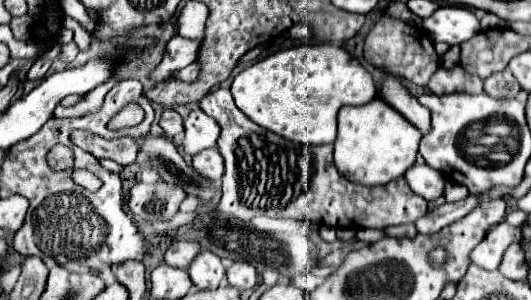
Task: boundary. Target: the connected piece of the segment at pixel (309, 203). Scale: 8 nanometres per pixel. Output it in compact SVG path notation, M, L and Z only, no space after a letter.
M230 89L210 91L200 109L214 117L222 127L218 149L224 157L224 181L222 199L218 209L222 213L236 215L242 221L250 221L256 215L304 219L328 227L390 227L402 223L414 223L428 211L426 199L416 195L404 177L386 183L384 187L364 187L350 183L342 177L332 161L332 145L302 145L288 141L268 129L246 119L246 115L234 105Z

